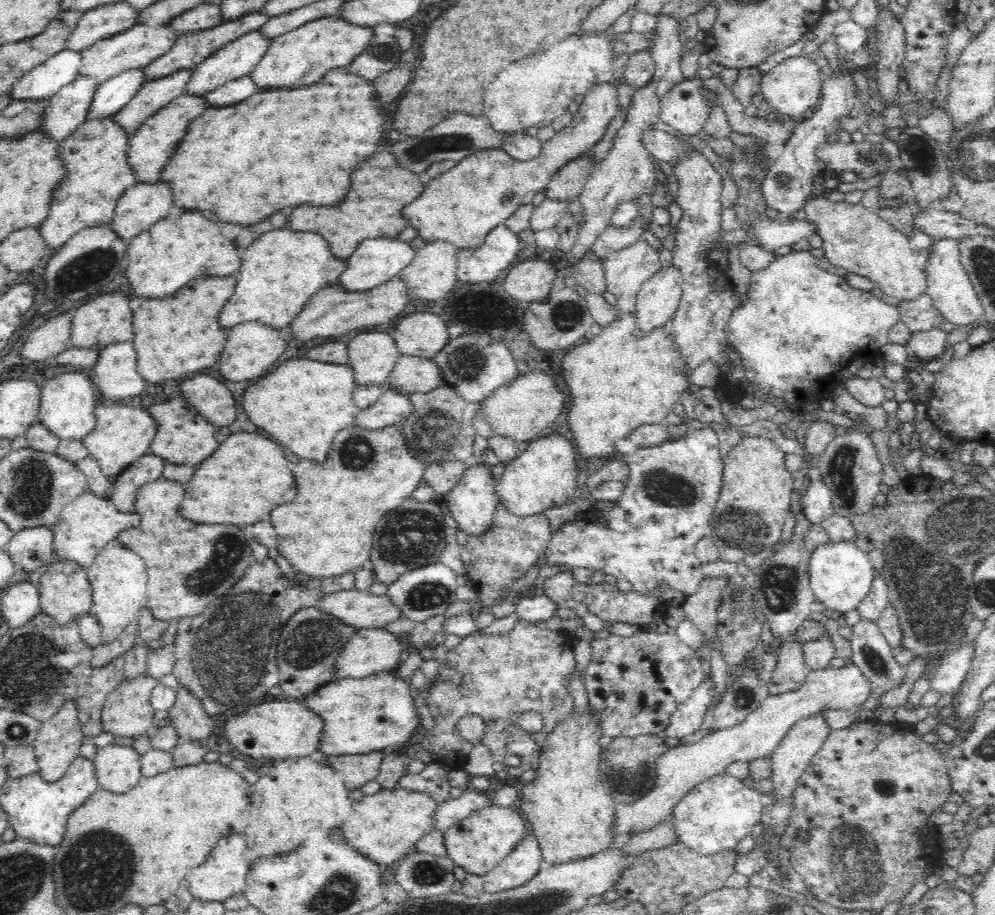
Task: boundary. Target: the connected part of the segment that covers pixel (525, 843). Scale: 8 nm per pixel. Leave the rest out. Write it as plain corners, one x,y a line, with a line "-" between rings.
529,830
526,838
508,854
494,870
483,875
486,894
504,892
532,880
540,870
543,854
535,835

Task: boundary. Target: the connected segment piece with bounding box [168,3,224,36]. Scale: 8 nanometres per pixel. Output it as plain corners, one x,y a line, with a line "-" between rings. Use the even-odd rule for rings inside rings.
202,3
196,8
184,11
180,16
172,19
168,25
179,36
186,32
200,32
200,30
216,28
223,22
219,6

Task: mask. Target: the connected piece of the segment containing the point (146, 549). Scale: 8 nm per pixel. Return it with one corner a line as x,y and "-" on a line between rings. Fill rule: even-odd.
162,477
144,484
138,491
134,510
141,518
140,526
118,536
118,542
138,554
148,568
147,607
160,622
196,618
204,614
208,604
226,596
255,562
249,536
242,527
190,524
182,518
177,506
184,495
182,486

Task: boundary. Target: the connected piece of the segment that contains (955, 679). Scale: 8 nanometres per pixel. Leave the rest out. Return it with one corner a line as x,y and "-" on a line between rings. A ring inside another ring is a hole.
976,640
962,644
960,648
952,650
941,659
940,669
937,671
930,690
943,694
954,693
963,686
976,657

